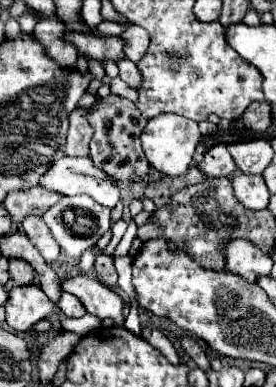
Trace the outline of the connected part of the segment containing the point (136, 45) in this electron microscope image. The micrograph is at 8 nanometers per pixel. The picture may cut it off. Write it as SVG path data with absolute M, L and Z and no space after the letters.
M134 25L134 27L126 27L122 35L126 35L126 41L128 41L126 57L136 63L140 57L146 55L146 49L148 49L148 43L150 43L148 33L142 27Z

